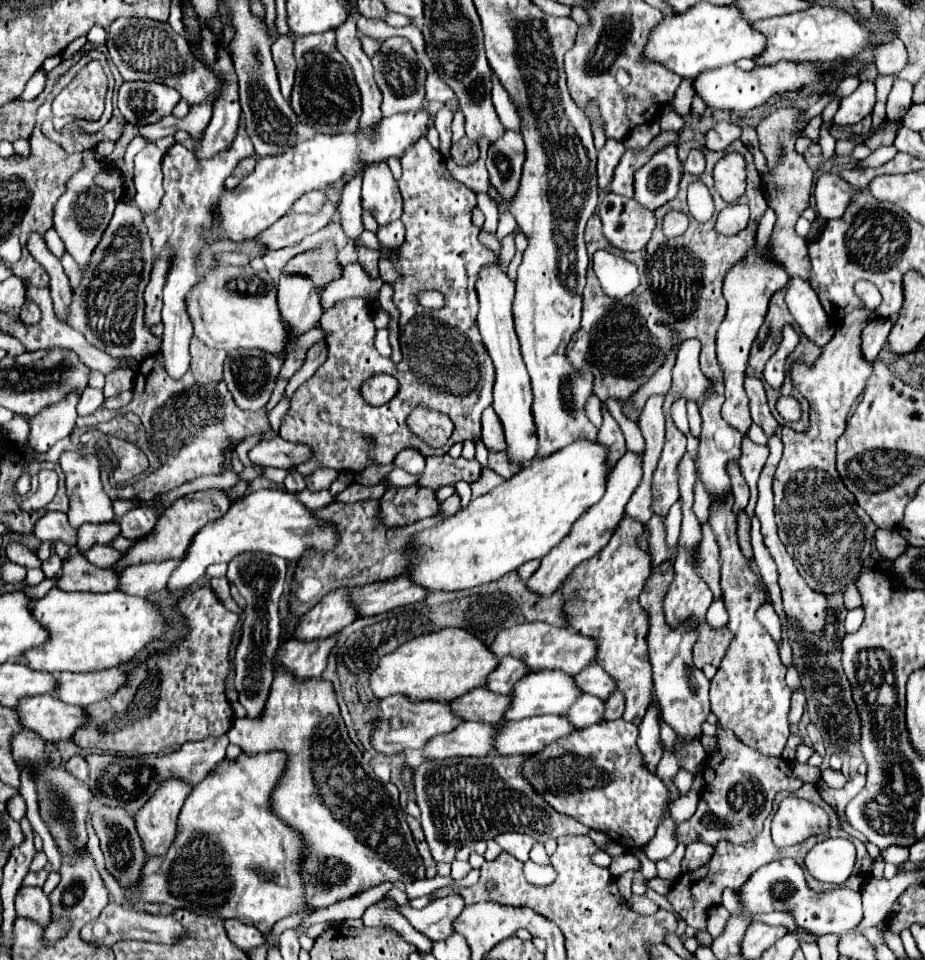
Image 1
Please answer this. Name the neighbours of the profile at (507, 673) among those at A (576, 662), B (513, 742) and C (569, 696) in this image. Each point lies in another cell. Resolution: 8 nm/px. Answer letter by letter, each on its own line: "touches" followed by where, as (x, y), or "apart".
A: touches (519, 659)
B: apart
C: touches (519, 680)

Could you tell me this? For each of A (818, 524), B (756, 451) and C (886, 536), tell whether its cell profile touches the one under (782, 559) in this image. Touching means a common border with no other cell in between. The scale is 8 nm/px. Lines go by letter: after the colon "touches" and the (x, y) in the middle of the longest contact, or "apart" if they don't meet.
A: touches (776, 524)
B: touches (758, 478)
C: apart

